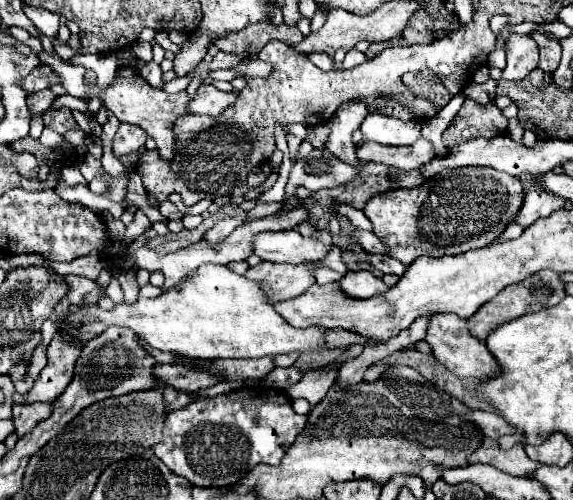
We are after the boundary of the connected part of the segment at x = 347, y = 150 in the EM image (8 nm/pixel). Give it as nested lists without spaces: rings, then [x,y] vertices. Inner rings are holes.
[[[347,103],[347,107],[341,107],[337,115],[331,119],[331,135],[327,139],[327,149],[333,155],[339,155],[339,159],[345,159],[351,165],[357,165],[359,159],[355,157],[355,145],[351,141],[351,135],[363,119],[369,115],[369,109],[365,103]]]

